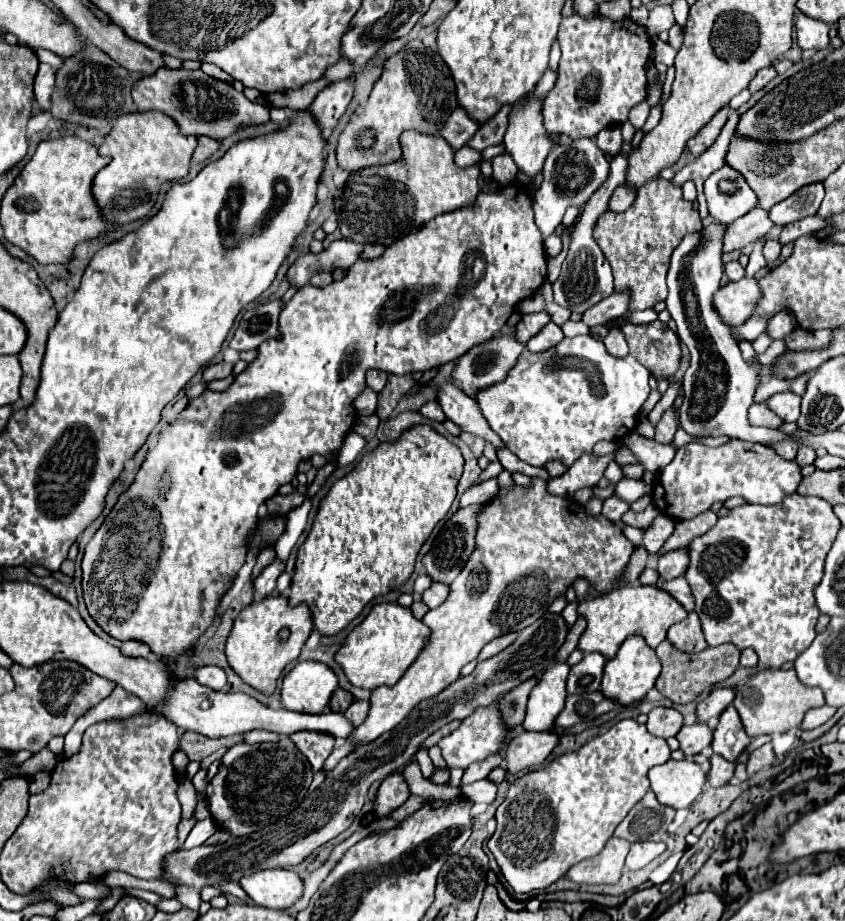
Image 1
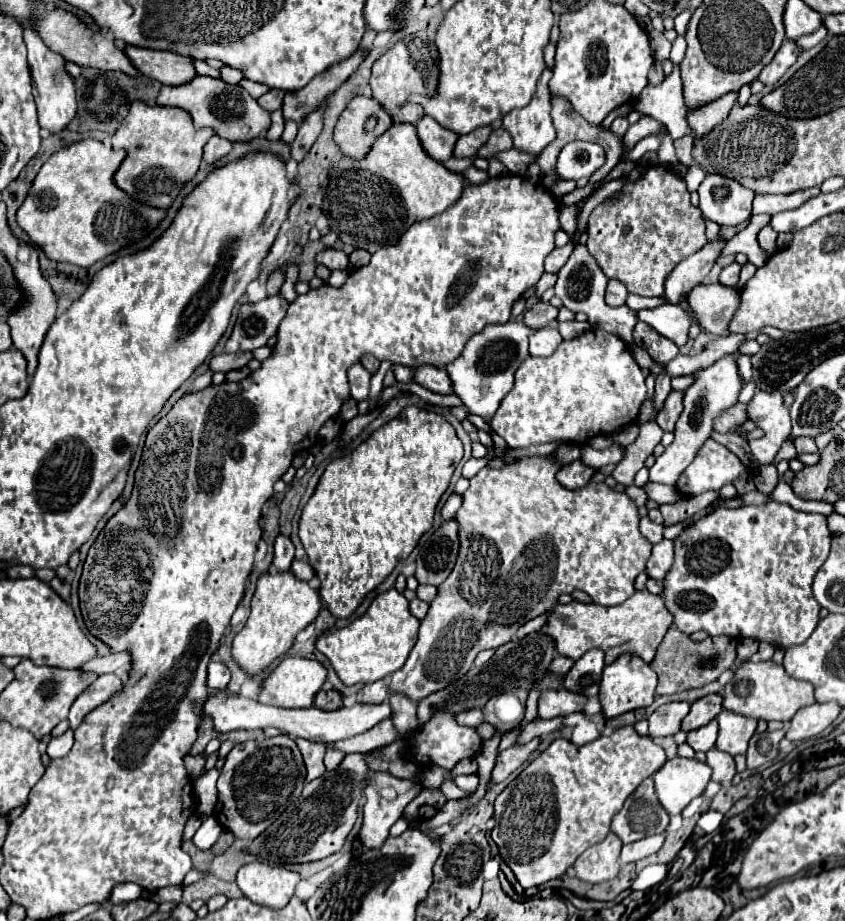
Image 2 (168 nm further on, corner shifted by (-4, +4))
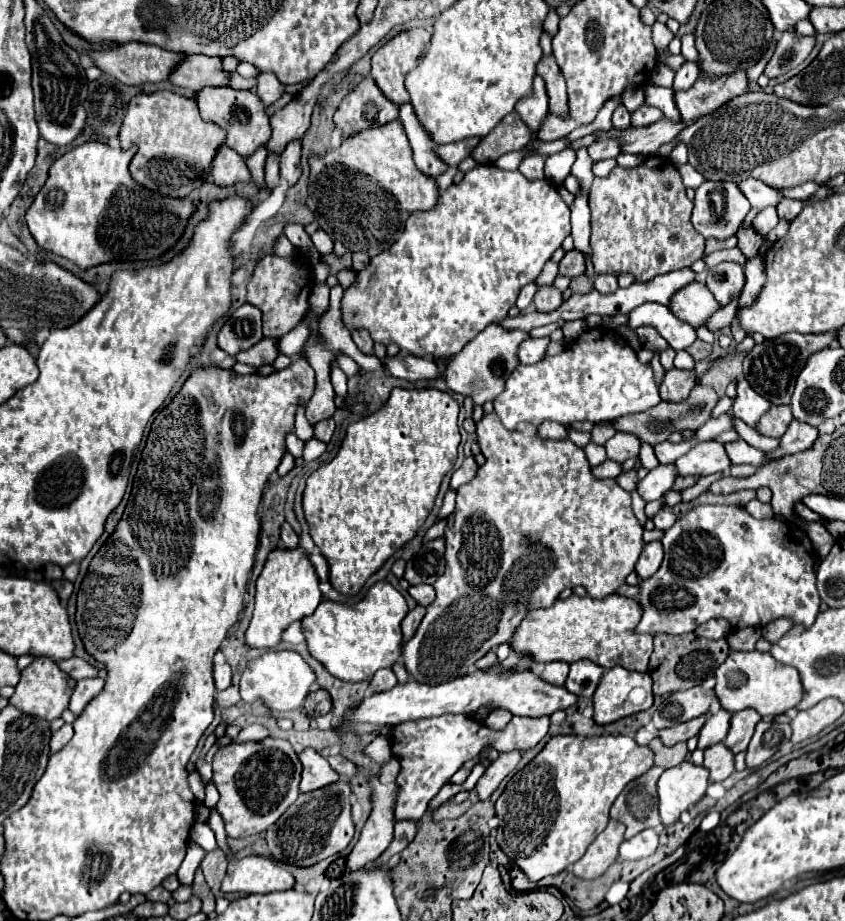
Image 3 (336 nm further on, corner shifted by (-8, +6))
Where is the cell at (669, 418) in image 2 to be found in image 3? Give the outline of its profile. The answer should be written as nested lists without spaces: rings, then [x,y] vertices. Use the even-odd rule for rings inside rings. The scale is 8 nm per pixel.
[[[667,369],[665,377],[659,385],[659,395],[663,401],[681,401],[695,387],[695,371],[683,369]]]

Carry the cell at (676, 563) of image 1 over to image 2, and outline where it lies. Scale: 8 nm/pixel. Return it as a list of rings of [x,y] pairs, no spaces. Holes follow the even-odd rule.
[[[663,539],[661,543],[653,545],[651,559],[647,561],[647,575],[653,579],[663,579],[667,575],[667,569],[671,569],[671,561],[675,557],[673,553],[673,541]]]

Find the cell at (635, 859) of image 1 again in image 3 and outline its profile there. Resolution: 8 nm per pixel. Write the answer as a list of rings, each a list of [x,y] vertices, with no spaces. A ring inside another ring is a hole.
[[[653,829],[641,831],[639,835],[627,839],[619,847],[619,859],[645,859],[655,853],[657,849],[657,833]]]

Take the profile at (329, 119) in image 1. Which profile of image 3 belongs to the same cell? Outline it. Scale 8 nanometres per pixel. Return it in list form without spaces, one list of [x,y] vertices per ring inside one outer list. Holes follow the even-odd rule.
[[[293,141],[285,147],[285,151],[281,153],[281,159],[279,159],[279,175],[283,179],[287,179],[289,187],[293,187],[301,175],[301,165],[299,165],[299,159],[301,159],[301,143],[299,141]]]

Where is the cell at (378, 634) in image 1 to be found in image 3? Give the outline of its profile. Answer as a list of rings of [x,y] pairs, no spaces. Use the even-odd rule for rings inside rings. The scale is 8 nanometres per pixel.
[[[387,581],[369,587],[367,595],[353,605],[323,599],[313,615],[301,619],[301,631],[307,641],[309,653],[325,665],[325,669],[341,681],[363,681],[367,671],[375,673],[391,667],[403,649],[401,621],[407,615],[405,597]]]

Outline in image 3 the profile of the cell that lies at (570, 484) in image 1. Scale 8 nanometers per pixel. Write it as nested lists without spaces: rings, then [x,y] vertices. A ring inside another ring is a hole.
[[[615,433],[603,447],[607,451],[607,459],[617,461],[617,463],[625,463],[627,459],[639,455],[641,443],[639,443],[639,439],[635,435]]]

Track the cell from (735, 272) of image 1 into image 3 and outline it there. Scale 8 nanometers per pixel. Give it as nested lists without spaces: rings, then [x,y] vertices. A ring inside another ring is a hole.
[[[719,263],[709,269],[705,283],[715,301],[725,307],[729,301],[741,295],[741,289],[745,285],[745,273],[743,267],[737,263]]]

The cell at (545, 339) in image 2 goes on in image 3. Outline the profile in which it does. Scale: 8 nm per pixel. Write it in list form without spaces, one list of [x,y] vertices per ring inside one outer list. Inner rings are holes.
[[[543,337],[543,339],[525,339],[519,345],[519,363],[521,365],[537,363],[539,359],[543,359],[547,345],[549,345],[549,337]]]

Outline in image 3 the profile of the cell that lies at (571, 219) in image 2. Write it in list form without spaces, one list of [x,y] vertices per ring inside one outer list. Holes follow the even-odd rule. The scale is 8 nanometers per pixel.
[[[574,248],[569,253],[565,253],[565,257],[561,259],[561,263],[559,263],[559,275],[575,277],[575,275],[581,275],[581,273],[585,273],[585,259]]]

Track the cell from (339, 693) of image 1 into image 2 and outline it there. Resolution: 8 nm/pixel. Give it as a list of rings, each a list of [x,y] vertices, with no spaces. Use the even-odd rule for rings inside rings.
[[[319,691],[315,697],[315,707],[325,709],[325,711],[333,711],[339,709],[343,705],[343,697],[339,691]]]

